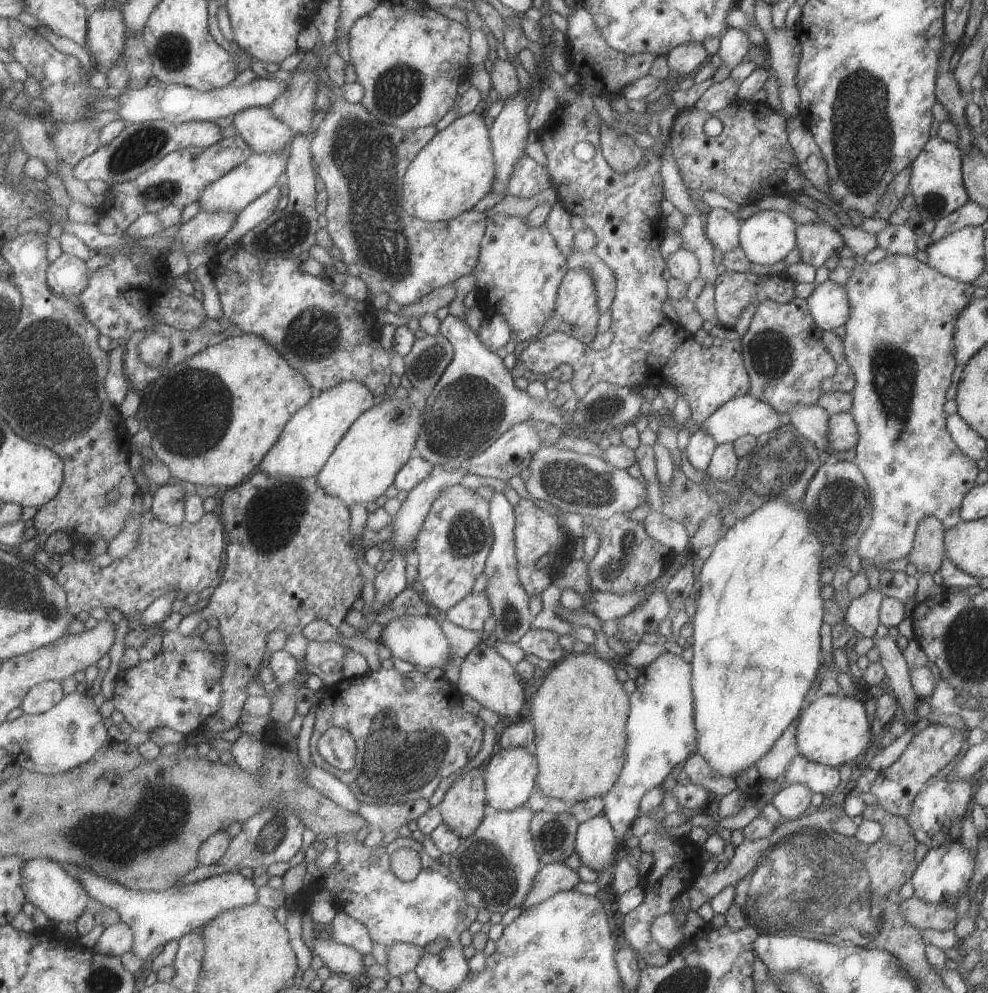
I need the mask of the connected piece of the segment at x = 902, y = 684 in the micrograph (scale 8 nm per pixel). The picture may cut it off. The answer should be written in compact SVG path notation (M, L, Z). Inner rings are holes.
M885 636L872 637L873 646L879 652L879 662L884 674L889 678L889 689L898 703L898 715L907 720L916 720L916 708L913 706L918 700L910 684L907 664L902 656L902 651L895 645L895 640Z

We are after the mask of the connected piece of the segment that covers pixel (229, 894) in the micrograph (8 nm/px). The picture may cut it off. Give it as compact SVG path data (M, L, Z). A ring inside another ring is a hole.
M69 867L77 879L86 888L87 893L90 895L92 902L95 905L111 908L118 912L123 918L124 922L127 922L135 932L135 946L131 948L130 952L123 954L120 958L122 963L130 972L137 972L143 968L143 964L153 956L153 952L159 948L159 946L165 946L173 940L181 940L187 934L197 930L197 928L204 929L207 922L211 922L215 916L219 916L223 910L231 910L231 908L242 908L243 906L253 905L258 903L259 890L258 882L252 878L247 878L241 874L241 872L231 872L225 875L212 877L207 880L201 880L201 882L193 882L193 884L187 884L183 888L171 888L161 892L141 892L139 890L129 890L127 886L119 884L117 880L111 880L111 878L105 878L105 876L99 876L91 870L85 870L85 868L71 868Z

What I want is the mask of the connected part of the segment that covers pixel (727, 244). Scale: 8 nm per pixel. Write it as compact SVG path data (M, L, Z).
M710 208L705 218L705 235L714 249L723 256L733 248L739 248L741 221L723 208Z

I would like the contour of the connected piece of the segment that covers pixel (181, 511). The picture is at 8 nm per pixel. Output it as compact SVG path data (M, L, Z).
M174 481L167 486L161 486L154 495L151 510L157 520L171 526L180 526L186 522L185 488L181 482Z

